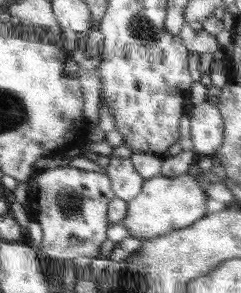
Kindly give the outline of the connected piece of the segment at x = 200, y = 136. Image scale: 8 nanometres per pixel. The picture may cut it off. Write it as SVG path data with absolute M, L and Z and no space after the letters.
M208 101L190 107L190 132L193 149L213 156L221 148L224 137L222 116L217 105Z

